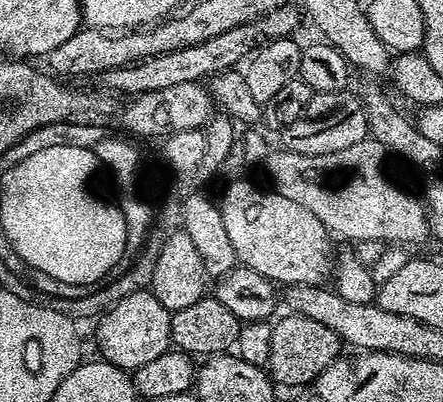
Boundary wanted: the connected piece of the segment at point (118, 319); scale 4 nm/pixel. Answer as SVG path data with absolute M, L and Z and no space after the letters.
M143 290L124 297L116 304L108 306L107 312L99 319L95 339L104 360L128 373L135 372L141 365L149 365L156 357L161 357L172 346L171 312L157 301L150 290Z

